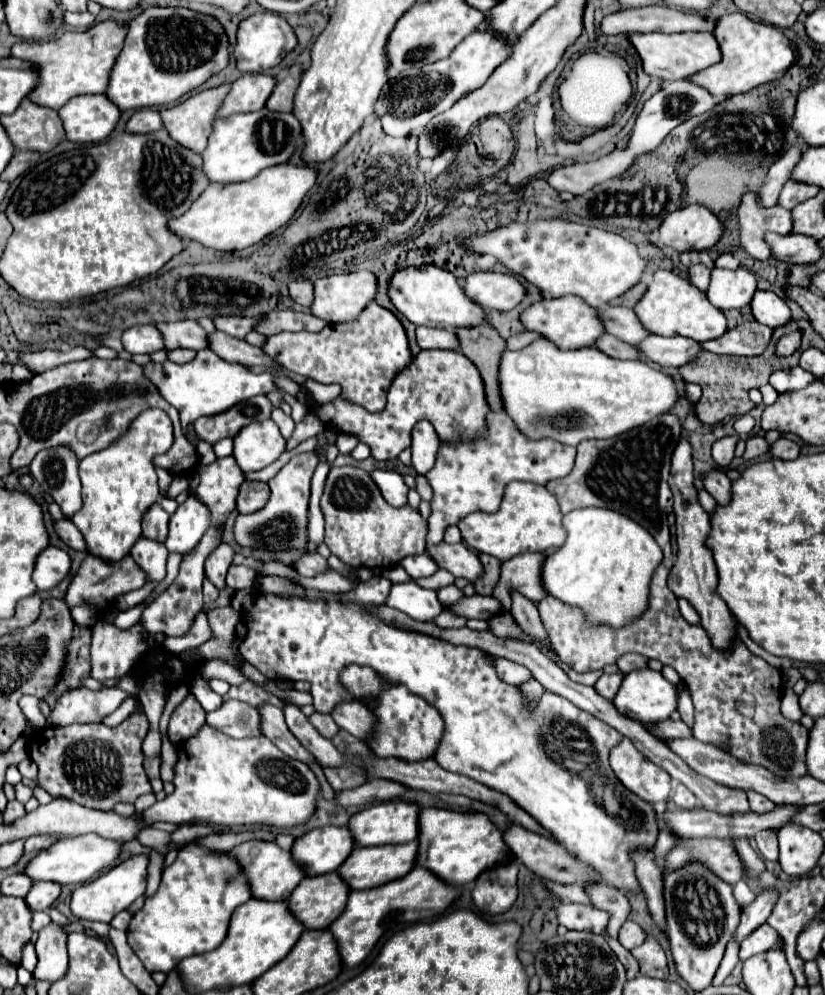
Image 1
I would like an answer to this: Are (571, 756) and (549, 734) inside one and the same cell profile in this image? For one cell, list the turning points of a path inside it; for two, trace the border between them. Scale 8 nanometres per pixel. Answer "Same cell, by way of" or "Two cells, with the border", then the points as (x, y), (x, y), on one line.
Same cell, by way of (558, 744)

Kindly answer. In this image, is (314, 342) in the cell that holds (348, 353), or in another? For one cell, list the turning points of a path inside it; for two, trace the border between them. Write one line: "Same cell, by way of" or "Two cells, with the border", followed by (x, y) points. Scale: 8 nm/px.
Same cell, by way of (344, 360)

